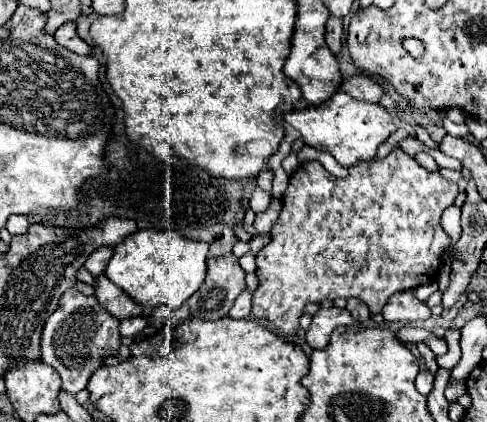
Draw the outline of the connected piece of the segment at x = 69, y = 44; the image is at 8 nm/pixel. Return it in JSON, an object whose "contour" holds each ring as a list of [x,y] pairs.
{"contour":[[[66,22],[64,26],[60,26],[54,34],[56,42],[60,42],[64,48],[76,52],[76,54],[84,54],[90,56],[92,54],[92,46],[86,44],[78,34],[76,34],[76,24],[74,22]]]}

